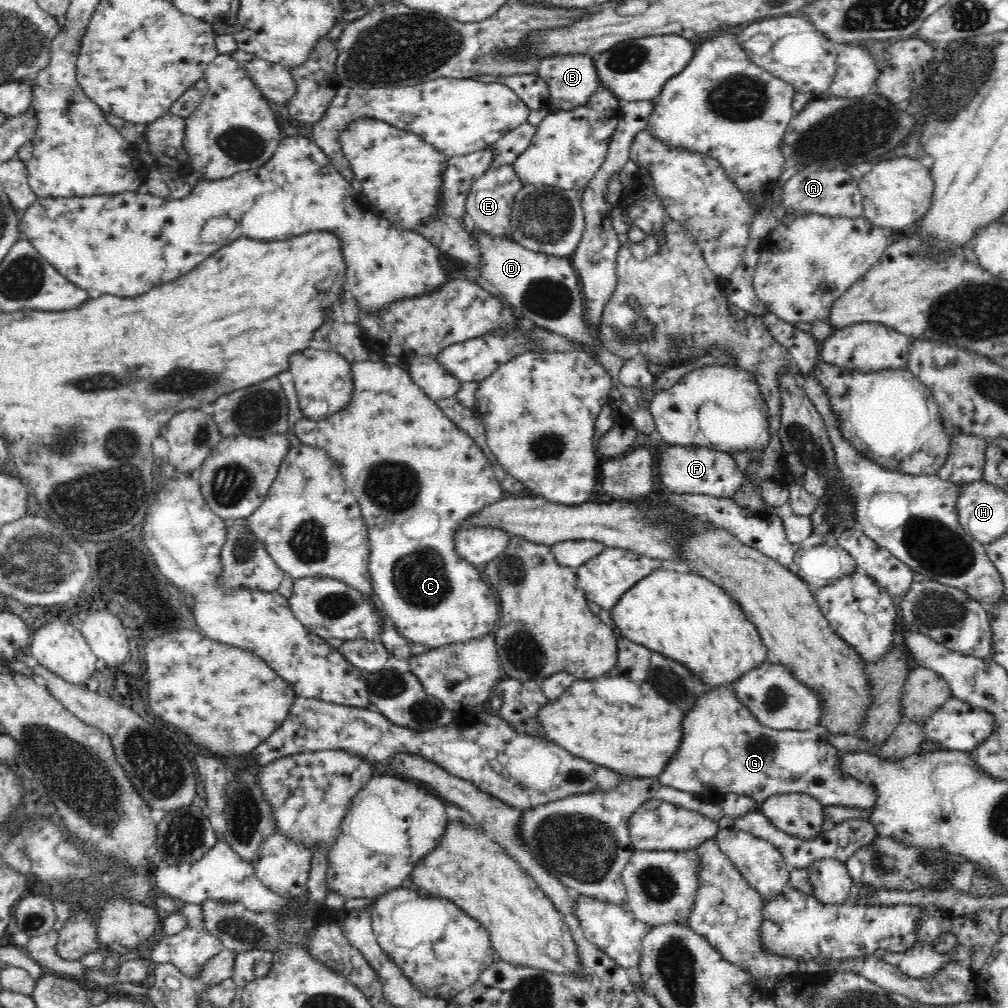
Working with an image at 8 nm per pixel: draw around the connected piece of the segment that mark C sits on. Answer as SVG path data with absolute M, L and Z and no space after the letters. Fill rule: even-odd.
M366 360L356 362L351 367L354 390L350 402L325 419L300 420L295 433L302 443L328 453L340 468L346 487L358 500L368 528L369 573L376 602L392 619L399 634L418 650L432 650L490 634L494 630L494 623L500 618L498 597L491 586L480 579L480 572L475 565L457 555L454 538L470 516L502 499L504 491L495 478L491 462L474 443L474 439L458 428L435 400L426 396L402 366L384 360ZM416 510L432 510L438 514L440 526L432 538L436 538L436 554L442 556L414 554L426 552L424 544L430 542L408 542L406 534L402 532L402 524L410 520Z

